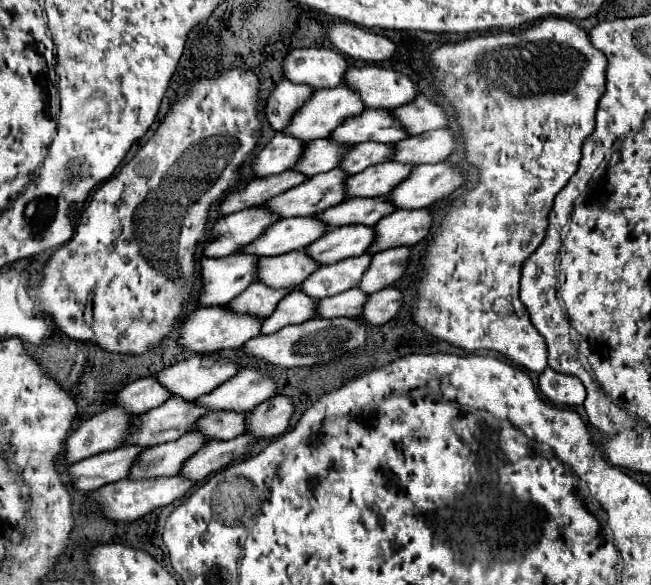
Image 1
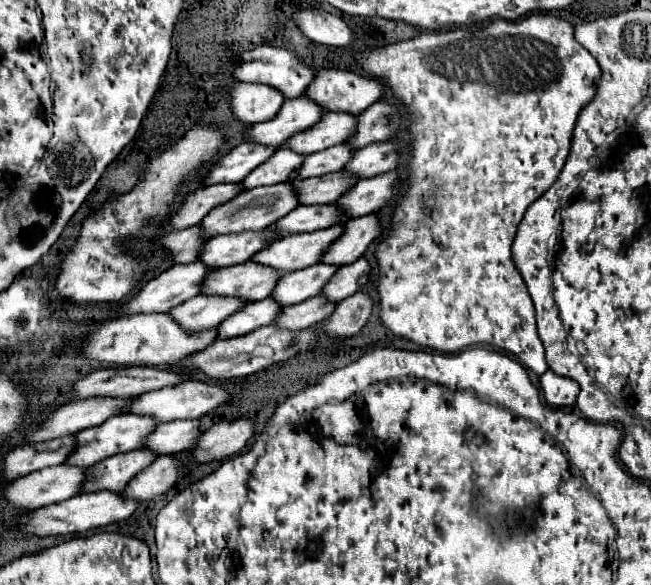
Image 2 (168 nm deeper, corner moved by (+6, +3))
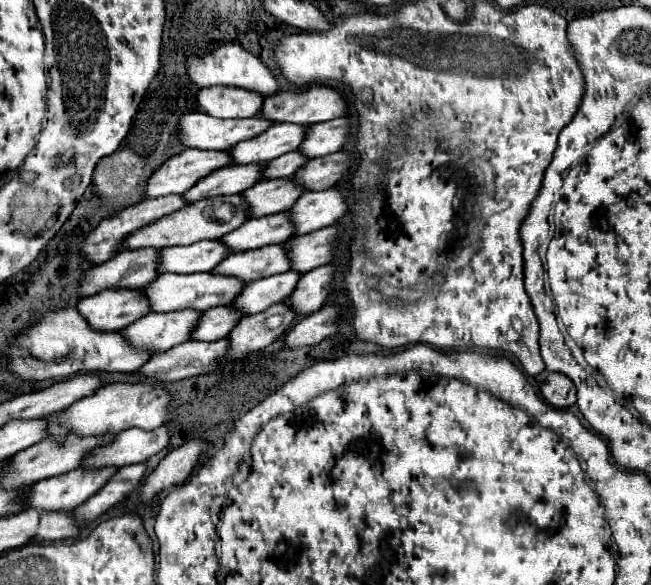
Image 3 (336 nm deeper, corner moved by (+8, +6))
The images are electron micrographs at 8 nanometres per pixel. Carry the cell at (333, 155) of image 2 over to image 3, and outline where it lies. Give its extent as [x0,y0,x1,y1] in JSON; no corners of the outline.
[264,151,308,179]

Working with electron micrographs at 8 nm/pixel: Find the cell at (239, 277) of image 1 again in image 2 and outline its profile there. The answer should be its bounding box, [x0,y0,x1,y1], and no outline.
[116,262,208,316]

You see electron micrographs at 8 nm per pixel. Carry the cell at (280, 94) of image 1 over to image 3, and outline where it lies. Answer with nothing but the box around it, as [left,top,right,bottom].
[198,85,264,117]

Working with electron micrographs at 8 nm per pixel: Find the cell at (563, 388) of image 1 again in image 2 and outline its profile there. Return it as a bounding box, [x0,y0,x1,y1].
[540,370,578,408]

